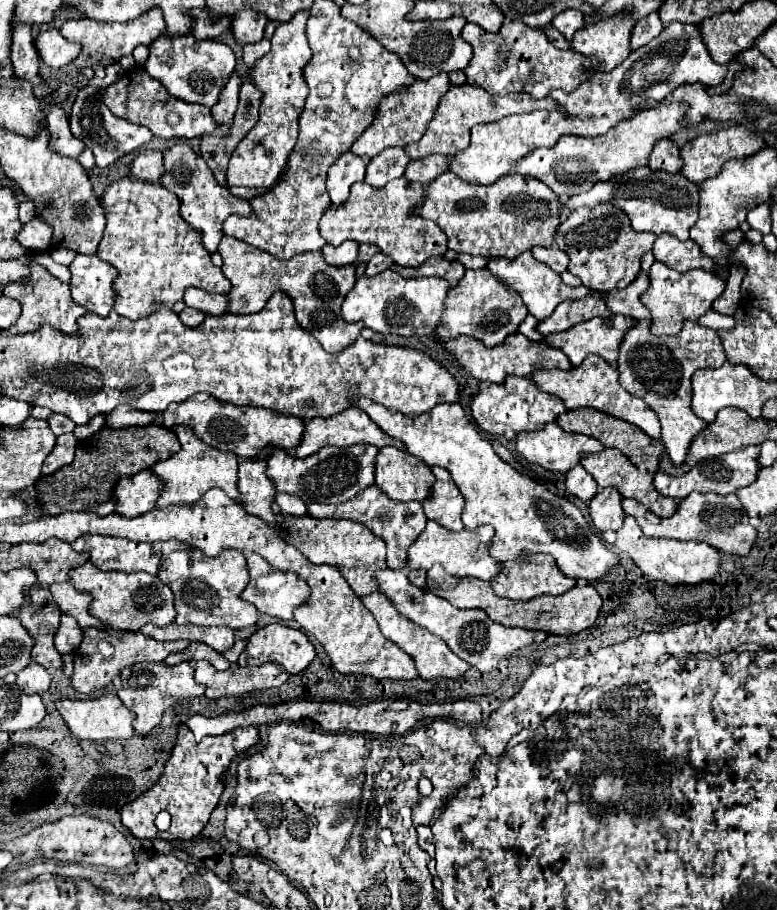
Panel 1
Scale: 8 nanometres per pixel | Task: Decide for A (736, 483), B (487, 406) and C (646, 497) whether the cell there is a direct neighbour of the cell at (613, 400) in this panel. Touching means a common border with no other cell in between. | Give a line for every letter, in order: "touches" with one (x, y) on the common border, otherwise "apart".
A: apart
B: touches (549, 392)
C: apart

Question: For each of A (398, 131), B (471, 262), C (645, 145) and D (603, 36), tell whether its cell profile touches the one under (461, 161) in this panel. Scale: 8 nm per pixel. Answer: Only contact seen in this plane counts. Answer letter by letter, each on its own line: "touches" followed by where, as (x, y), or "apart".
A: apart
B: apart
C: touches (577, 135)
D: touches (615, 66)

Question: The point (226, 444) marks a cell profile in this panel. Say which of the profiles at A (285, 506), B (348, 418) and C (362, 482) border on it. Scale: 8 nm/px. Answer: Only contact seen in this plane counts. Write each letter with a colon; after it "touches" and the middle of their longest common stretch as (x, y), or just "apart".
A: apart
B: touches (301, 438)
C: touches (281, 448)

